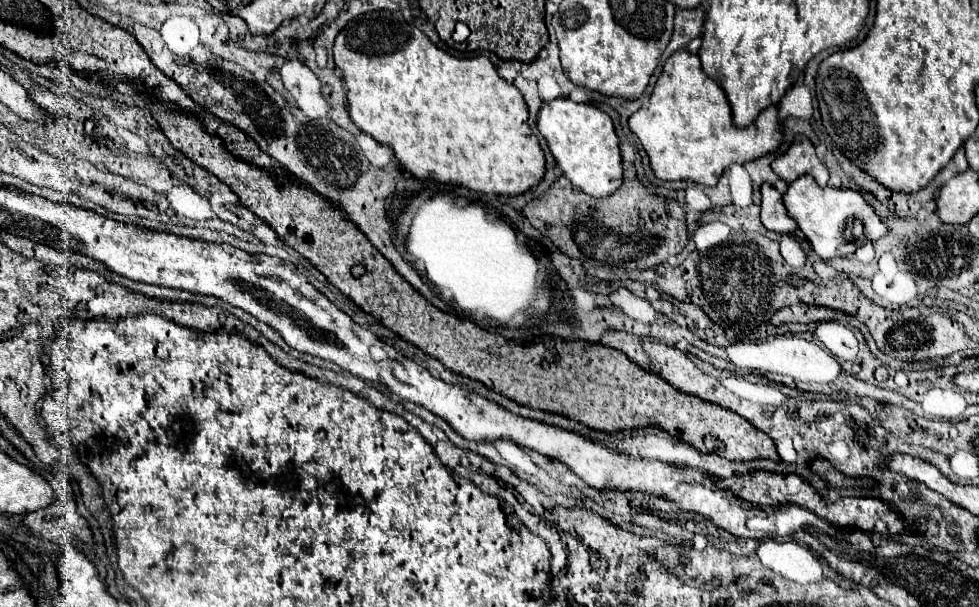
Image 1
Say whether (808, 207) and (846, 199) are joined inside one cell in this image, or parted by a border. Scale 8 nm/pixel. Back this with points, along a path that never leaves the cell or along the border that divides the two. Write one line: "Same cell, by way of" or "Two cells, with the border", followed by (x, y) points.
Same cell, by way of (827, 206)

